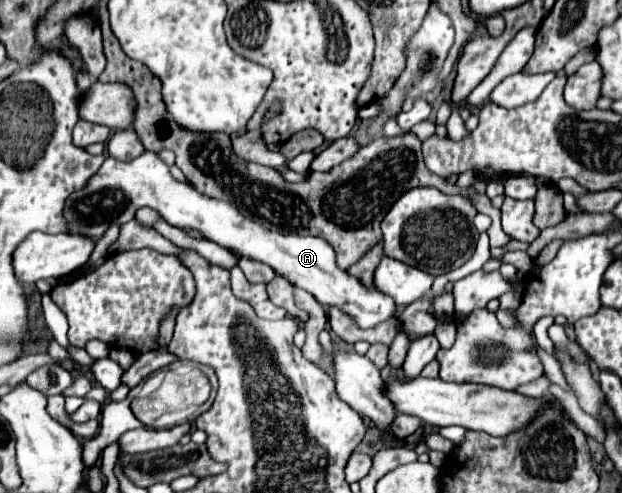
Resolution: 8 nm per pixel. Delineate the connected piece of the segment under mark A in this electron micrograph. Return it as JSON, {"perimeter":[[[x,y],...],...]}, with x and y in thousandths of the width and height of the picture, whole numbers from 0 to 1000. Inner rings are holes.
{"perimeter":[[[228,308],[209,329],[170,320],[154,357],[141,365],[132,389],[116,389],[103,418],[103,442],[109,442],[109,475],[151,479],[151,487],[164,483],[180,454],[215,446],[222,422],[248,422],[270,454],[283,462],[322,467],[334,487],[370,503],[386,519],[437,540],[441,552],[460,564],[469,580],[495,588],[521,621],[543,625],[582,669],[605,665],[608,657],[637,645],[640,637],[640,621],[627,600],[617,600],[601,580],[588,584],[572,560],[550,552],[537,531],[534,499],[518,483],[450,475],[421,462],[418,454],[389,438],[376,418],[334,402],[315,389],[309,377],[280,365],[270,349],[270,337],[251,316],[251,308]]]}

